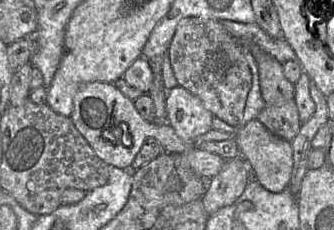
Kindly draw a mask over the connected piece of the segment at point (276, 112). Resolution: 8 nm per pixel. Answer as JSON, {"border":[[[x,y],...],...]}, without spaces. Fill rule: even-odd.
{"border":[[[294,99],[281,105],[265,105],[257,119],[272,134],[289,142],[296,137],[301,127]]]}

